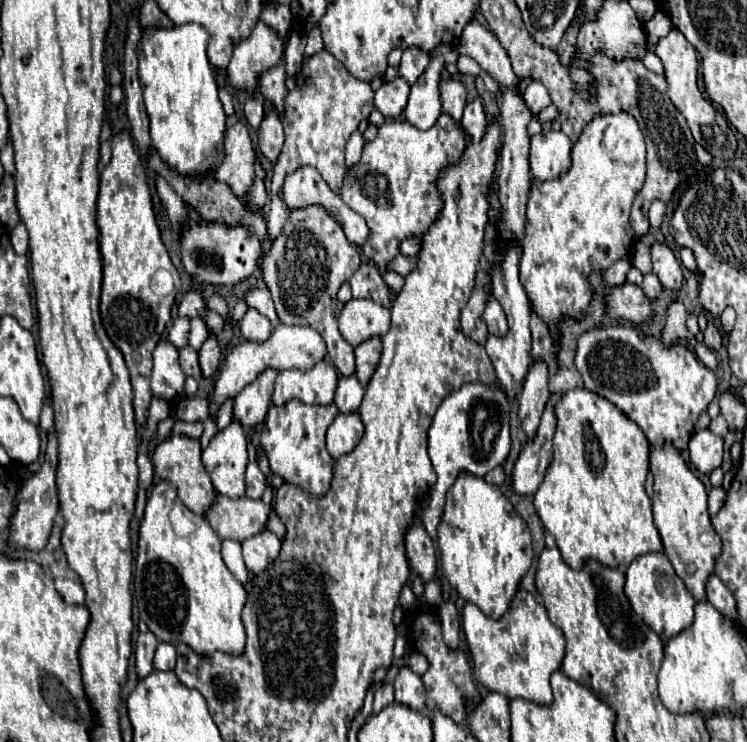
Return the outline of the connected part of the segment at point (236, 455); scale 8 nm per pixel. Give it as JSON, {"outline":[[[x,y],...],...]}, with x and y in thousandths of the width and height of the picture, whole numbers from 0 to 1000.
{"outline":[[[311,569],[281,593],[281,598],[270,606],[270,625],[289,663],[308,671],[327,668],[327,633],[332,625],[332,609],[329,588],[319,569]]]}

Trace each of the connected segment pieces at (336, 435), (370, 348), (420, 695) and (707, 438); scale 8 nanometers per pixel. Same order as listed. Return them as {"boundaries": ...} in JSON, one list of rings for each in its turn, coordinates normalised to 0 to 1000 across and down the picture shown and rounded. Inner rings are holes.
{"boundaries":[[[[469,555],[469,558],[452,558],[447,563],[447,569],[442,571],[439,582],[436,582],[436,601],[439,609],[447,617],[455,617],[466,609],[471,609],[471,604],[479,598],[482,585],[487,580],[487,571],[482,566],[479,555]]],[[[509,453],[487,458],[487,464],[477,466],[477,507],[485,520],[490,520],[493,512],[498,509],[498,501],[503,499],[503,491],[509,485],[509,474],[511,474]]],[[[538,900],[527,916],[527,930],[530,930],[530,946],[544,949],[554,957],[568,957],[570,954],[570,933],[562,911],[552,906],[549,900]]],[[[950,580],[929,582],[921,598],[924,620],[940,639],[950,639],[956,631],[967,625],[967,588],[953,585]]]]}

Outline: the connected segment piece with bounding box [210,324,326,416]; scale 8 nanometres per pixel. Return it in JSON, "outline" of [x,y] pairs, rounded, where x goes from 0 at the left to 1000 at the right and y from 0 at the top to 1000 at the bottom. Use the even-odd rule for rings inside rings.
{"outline":[[[372,437],[356,461],[324,461],[319,466],[313,466],[292,501],[286,534],[281,536],[281,558],[289,561],[292,547],[300,539],[313,536],[327,520],[332,520],[359,493],[364,493],[369,499],[386,499],[386,496],[412,499],[412,496],[418,496],[418,491],[423,491],[423,485],[434,485],[434,480],[436,480],[434,456],[420,442],[412,442],[412,439]]]}

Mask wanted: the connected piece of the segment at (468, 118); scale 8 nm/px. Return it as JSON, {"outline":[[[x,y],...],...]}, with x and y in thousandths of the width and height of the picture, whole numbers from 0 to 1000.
{"outline":[[[637,132],[632,135],[624,148],[621,148],[621,159],[618,159],[618,170],[621,175],[629,181],[629,186],[635,191],[643,191],[648,186],[648,178],[653,173],[653,156],[648,151],[648,143],[645,143],[645,135]]]}

